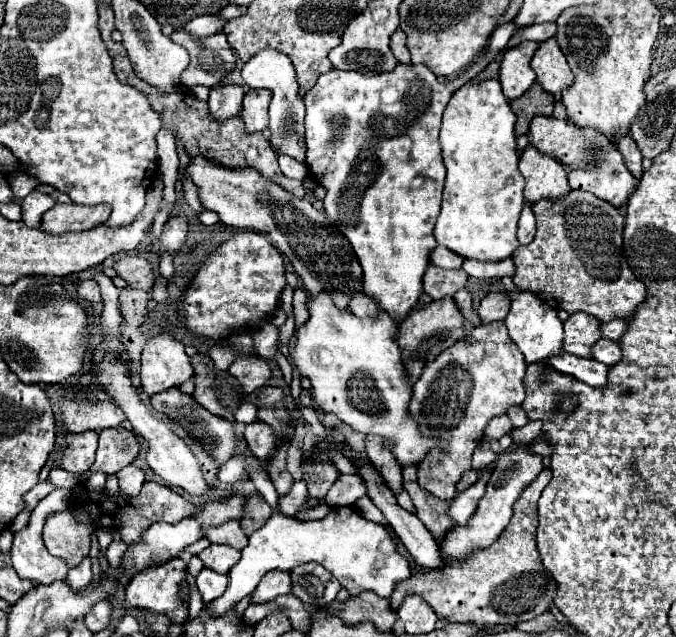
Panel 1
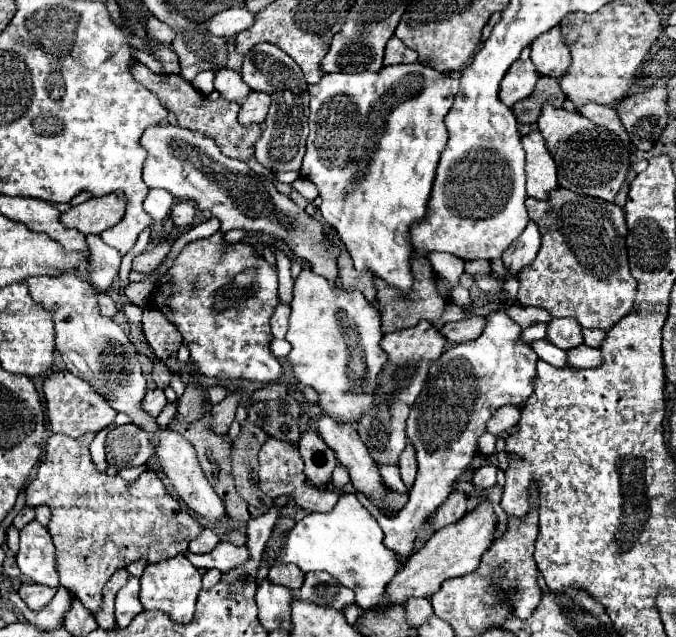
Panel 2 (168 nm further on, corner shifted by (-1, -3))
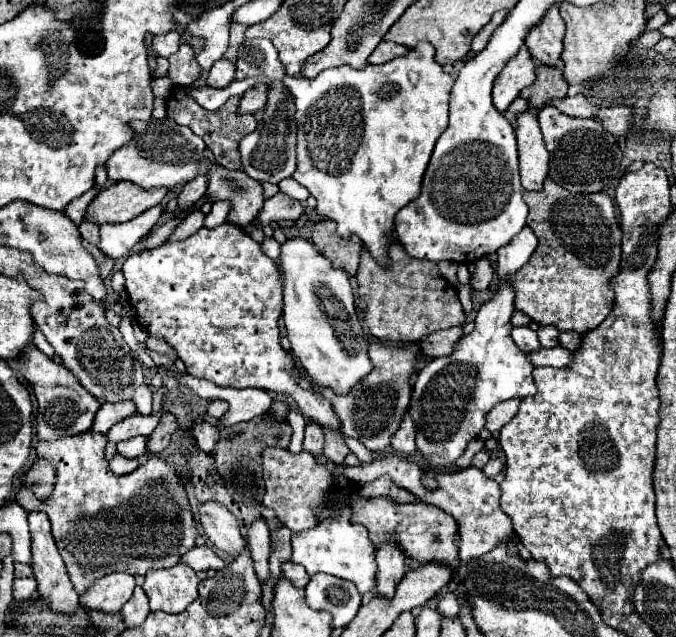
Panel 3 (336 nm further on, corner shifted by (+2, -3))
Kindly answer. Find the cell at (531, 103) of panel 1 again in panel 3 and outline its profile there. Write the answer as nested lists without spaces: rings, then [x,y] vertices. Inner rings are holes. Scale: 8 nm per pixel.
[[[539,66],[537,68],[537,78],[535,82],[525,88],[519,96],[529,102],[529,108],[541,110],[543,106],[551,104],[555,98],[565,98],[567,96],[567,82],[563,78],[561,68],[551,68],[551,66]]]

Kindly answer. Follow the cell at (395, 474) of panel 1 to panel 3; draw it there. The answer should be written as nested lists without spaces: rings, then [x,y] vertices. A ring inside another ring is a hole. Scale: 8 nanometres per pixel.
[[[373,342],[369,344],[369,358],[373,362],[373,372],[367,374],[349,396],[335,396],[329,388],[323,390],[323,396],[331,400],[337,416],[343,424],[343,434],[357,438],[371,452],[385,452],[391,444],[391,436],[397,432],[411,400],[411,376],[417,364],[417,356],[421,354],[419,342],[411,344],[387,344]]]

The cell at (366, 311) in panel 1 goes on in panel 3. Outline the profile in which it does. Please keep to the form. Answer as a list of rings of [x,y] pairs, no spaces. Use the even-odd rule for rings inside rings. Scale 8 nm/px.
[[[321,220],[313,226],[311,240],[317,246],[323,256],[331,260],[333,266],[341,266],[349,272],[349,276],[355,276],[359,270],[359,254],[361,254],[361,242],[357,238],[343,240],[335,234],[335,222]]]

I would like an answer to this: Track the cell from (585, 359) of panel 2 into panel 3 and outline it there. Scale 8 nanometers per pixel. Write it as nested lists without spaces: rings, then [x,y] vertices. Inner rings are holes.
[[[561,346],[555,348],[541,348],[539,352],[531,352],[531,362],[535,366],[553,366],[553,368],[567,368],[571,366],[573,352]]]

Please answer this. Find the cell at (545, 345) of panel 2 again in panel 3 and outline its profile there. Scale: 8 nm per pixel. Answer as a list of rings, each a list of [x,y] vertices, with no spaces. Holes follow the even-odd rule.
[[[523,326],[523,328],[513,328],[511,336],[513,336],[515,344],[517,344],[525,354],[537,352],[537,350],[541,348],[537,334],[535,334],[531,328],[527,328],[527,326]]]

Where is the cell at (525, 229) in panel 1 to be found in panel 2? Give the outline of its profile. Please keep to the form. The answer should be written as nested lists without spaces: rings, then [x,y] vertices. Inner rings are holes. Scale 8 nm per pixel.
[[[528,222],[518,240],[510,244],[510,248],[502,254],[504,266],[510,274],[502,286],[502,308],[486,316],[484,332],[474,342],[452,346],[436,362],[430,364],[422,394],[414,402],[414,408],[408,416],[406,434],[416,448],[418,476],[410,490],[406,508],[402,508],[396,518],[386,517],[365,495],[355,492],[358,500],[384,530],[384,546],[390,548],[400,562],[406,562],[406,558],[412,554],[416,532],[422,528],[428,516],[434,514],[436,508],[448,498],[452,484],[468,470],[472,458],[478,452],[478,438],[486,432],[486,422],[490,420],[490,416],[506,404],[520,406],[534,392],[538,356],[534,356],[534,350],[530,350],[530,346],[520,340],[522,328],[504,312],[504,308],[510,306],[510,300],[514,300],[518,294],[520,270],[536,258],[538,250],[538,226],[534,222]]]

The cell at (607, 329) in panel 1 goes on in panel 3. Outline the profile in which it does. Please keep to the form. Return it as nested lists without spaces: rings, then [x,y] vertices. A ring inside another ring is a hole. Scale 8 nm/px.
[[[561,332],[559,342],[561,342],[563,348],[575,352],[579,348],[579,344],[581,344],[581,334],[577,334],[577,332]]]

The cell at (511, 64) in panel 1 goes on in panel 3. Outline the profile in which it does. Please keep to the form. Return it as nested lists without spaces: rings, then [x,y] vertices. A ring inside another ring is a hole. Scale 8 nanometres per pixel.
[[[523,46],[515,58],[507,62],[507,66],[501,70],[493,84],[493,104],[499,112],[505,112],[509,104],[519,96],[519,92],[527,86],[531,86],[535,80],[535,64],[533,58]]]

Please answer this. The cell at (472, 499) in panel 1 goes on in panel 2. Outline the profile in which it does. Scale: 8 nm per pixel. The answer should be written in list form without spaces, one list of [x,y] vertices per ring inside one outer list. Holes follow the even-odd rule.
[[[486,462],[480,470],[474,472],[474,480],[472,480],[474,486],[478,486],[480,490],[492,488],[496,484],[496,472],[498,472],[498,468],[492,462]]]

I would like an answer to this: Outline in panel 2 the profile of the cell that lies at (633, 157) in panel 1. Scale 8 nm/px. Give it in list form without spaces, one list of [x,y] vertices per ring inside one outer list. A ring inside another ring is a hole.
[[[584,104],[584,106],[578,108],[578,112],[582,116],[586,116],[588,120],[592,120],[594,124],[604,126],[604,128],[612,130],[614,134],[618,134],[628,144],[628,148],[632,146],[628,136],[626,136],[626,130],[622,130],[622,122],[618,120],[618,114],[616,114],[614,108],[608,108],[608,106],[602,106],[602,104]]]

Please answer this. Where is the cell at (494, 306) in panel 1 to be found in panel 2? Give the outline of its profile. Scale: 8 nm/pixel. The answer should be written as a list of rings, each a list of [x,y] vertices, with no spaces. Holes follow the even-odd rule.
[[[472,316],[472,318],[460,320],[460,322],[444,324],[440,328],[440,334],[452,344],[462,344],[462,342],[470,342],[470,340],[478,338],[480,332],[484,330],[484,326],[486,326],[486,322],[482,316]]]

